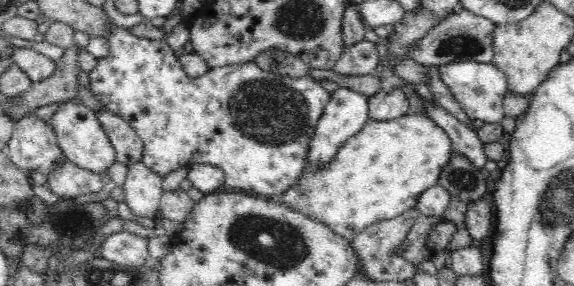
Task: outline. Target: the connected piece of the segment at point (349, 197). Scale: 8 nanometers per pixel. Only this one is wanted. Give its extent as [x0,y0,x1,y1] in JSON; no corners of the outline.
[272,113,452,241]

